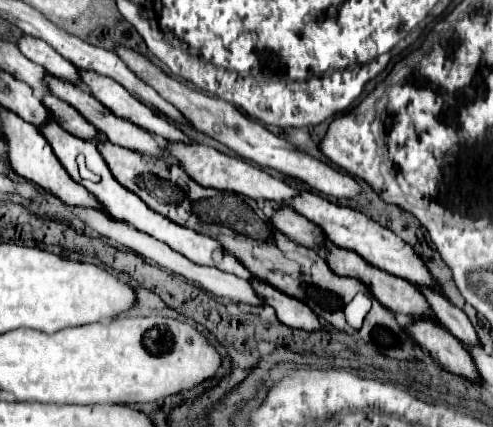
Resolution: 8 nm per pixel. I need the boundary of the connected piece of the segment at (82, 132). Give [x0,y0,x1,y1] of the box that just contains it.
[43,93,99,141]

